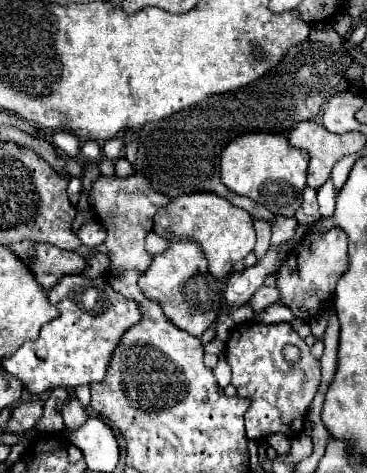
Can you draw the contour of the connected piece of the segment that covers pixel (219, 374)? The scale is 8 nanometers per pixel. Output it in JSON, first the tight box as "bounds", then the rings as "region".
{"bounds":[213,357,231,389],"region":[[[219,357],[219,363],[217,363],[217,367],[213,369],[213,373],[215,373],[217,385],[219,385],[221,389],[225,389],[225,387],[231,383],[231,369],[229,369],[225,357]]]}

